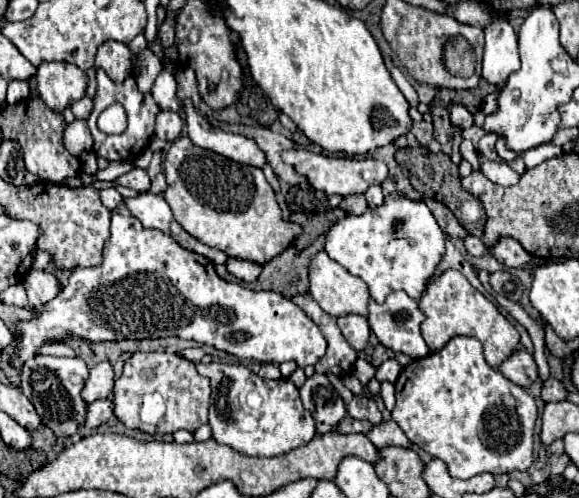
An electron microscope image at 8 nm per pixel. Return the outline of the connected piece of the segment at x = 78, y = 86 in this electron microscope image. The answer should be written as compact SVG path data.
M42 62L36 72L36 88L48 108L62 112L86 94L86 72L68 62Z

